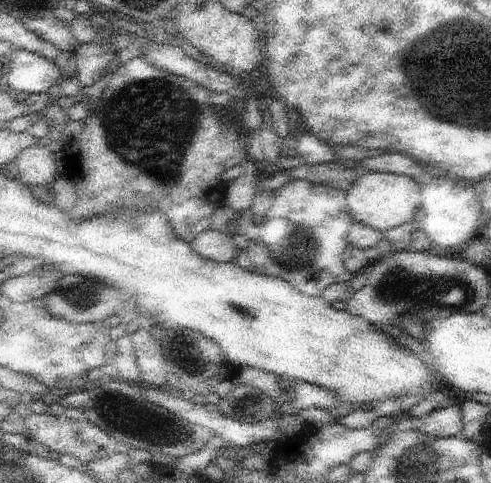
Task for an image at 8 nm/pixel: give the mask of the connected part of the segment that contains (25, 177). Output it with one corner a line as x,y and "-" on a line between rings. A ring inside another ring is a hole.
42,145
25,148
15,160
18,168
17,178
30,190
33,186
49,188
59,176
56,163
60,157

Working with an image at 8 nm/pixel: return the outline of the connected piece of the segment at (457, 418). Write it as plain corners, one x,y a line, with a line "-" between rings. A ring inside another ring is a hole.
451,405
432,411
423,418
422,432
436,438
463,436
461,407

